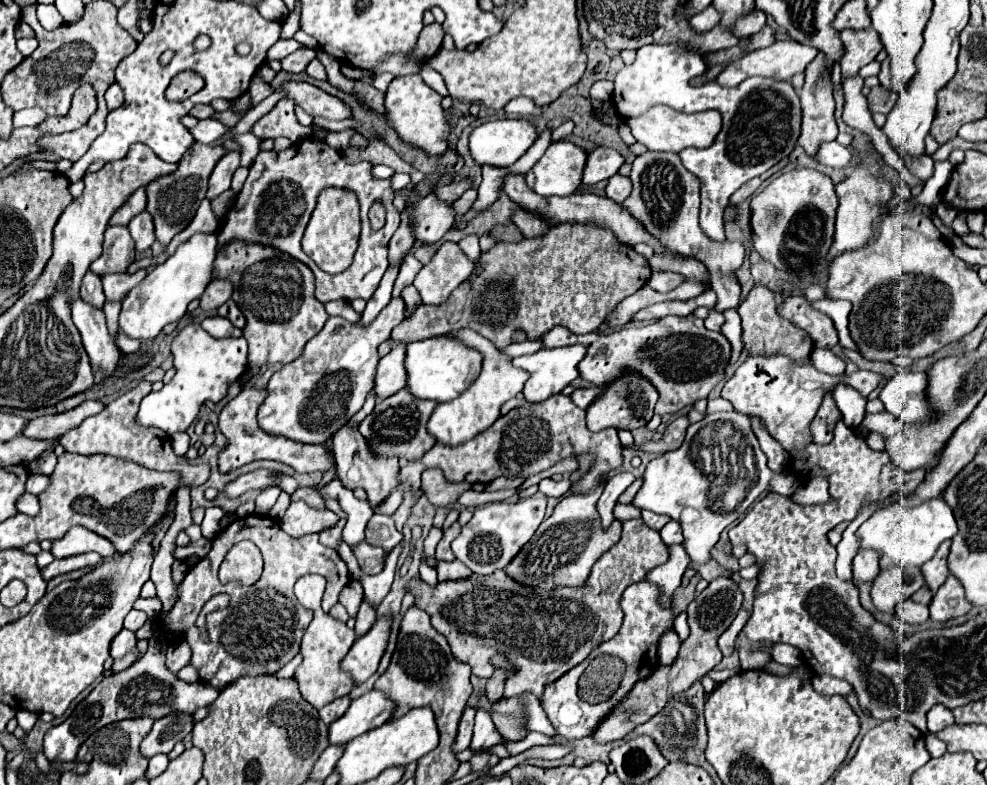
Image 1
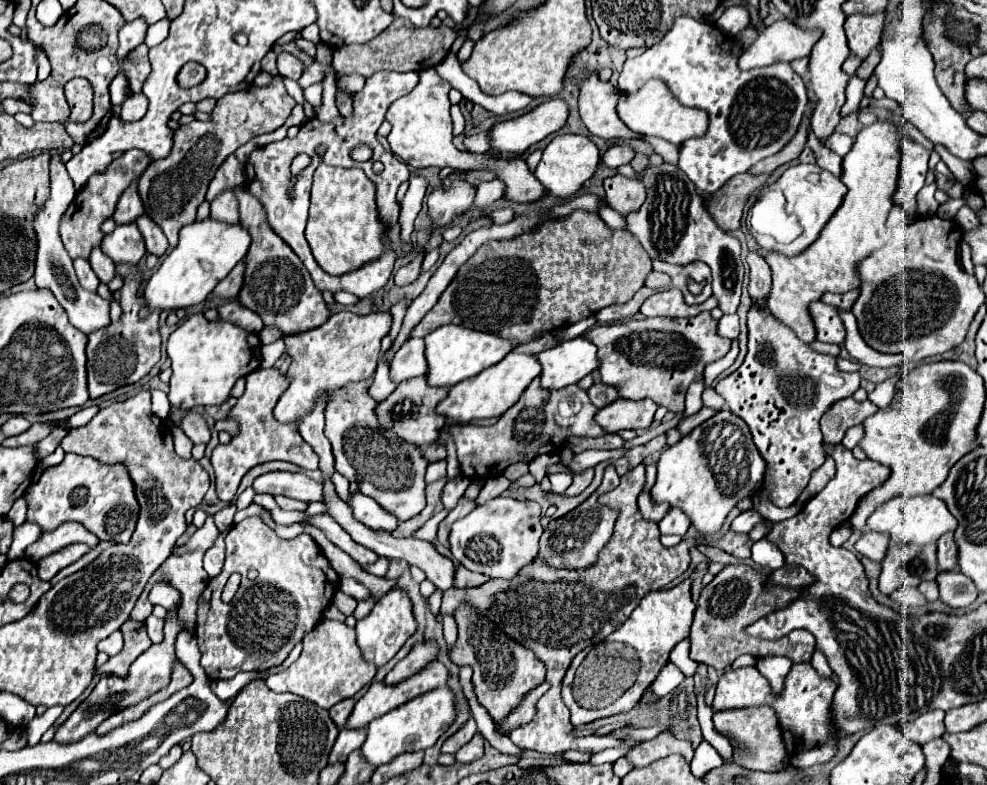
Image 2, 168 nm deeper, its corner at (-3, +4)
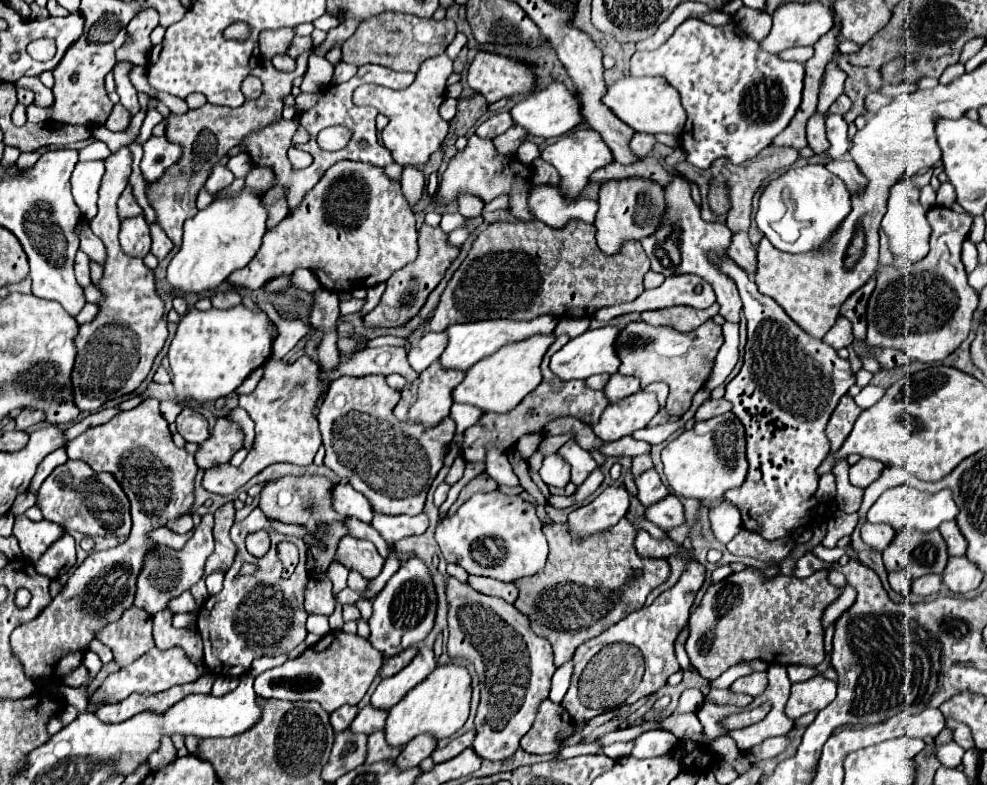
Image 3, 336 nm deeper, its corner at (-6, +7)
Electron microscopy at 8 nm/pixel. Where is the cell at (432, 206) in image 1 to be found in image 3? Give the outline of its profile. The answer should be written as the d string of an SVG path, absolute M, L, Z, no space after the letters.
M470 135L466 149L460 151L450 161L448 169L444 171L438 197L440 197L442 203L450 203L460 193L470 193L470 195L480 197L484 203L490 203L492 199L496 199L500 195L508 195L510 197L508 211L520 221L532 221L534 215L528 207L528 195L530 195L530 189L532 189L530 177L532 177L532 167L520 163L516 155L500 155L490 139Z

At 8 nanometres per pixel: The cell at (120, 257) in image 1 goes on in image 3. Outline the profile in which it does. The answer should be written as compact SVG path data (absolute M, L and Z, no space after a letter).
M142 215L122 221L120 245L130 257L144 257L150 251L150 227Z

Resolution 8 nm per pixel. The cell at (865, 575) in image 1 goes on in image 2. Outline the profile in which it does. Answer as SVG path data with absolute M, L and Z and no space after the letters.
M865 532L857 542L855 550L869 558L871 562L881 562L885 558L885 552L889 548L889 536L887 534L877 534L877 532Z

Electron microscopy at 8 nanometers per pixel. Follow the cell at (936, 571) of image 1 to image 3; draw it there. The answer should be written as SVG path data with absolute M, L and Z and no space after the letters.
M946 521L938 527L938 531L942 533L946 545L948 545L948 555L964 555L966 553L966 539L960 533L956 521Z

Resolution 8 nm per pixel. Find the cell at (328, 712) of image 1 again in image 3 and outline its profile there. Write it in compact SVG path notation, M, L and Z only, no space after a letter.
M344 705L344 707L336 709L336 711L330 715L330 725L332 725L332 729L334 729L336 733L348 729L350 723L354 721L356 713L358 713L358 707L354 707L354 705L352 705L352 707L350 707L350 705Z

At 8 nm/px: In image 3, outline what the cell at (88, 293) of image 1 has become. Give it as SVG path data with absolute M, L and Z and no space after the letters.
M78 251L78 253L76 253L76 259L74 259L74 275L76 275L76 281L78 281L80 287L92 285L92 281L90 281L88 257L86 257L86 253L82 253L82 251Z

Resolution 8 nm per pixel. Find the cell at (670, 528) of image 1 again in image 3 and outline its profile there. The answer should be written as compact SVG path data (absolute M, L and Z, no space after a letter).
M666 495L664 499L648 505L644 509L648 521L658 525L660 529L672 529L684 523L684 509L682 503L674 495Z

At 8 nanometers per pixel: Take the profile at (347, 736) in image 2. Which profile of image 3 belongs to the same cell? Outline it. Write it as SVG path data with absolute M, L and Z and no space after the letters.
M366 705L364 709L358 711L358 715L356 715L354 723L350 725L350 729L354 729L356 733L366 733L366 735L370 735L370 733L374 733L374 731L378 731L378 729L384 729L386 717L388 717L388 711L376 709L376 707L372 707L372 705Z

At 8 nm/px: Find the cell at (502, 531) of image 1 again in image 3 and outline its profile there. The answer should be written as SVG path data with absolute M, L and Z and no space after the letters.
M500 491L474 493L452 517L444 517L438 521L434 537L446 563L456 563L464 567L470 575L482 575L504 583L514 583L516 579L538 573L546 565L548 543L542 533L540 519L536 515L536 507L518 495L504 495Z

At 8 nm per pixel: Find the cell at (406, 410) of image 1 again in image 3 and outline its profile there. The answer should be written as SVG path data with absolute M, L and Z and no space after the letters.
M438 361L432 363L426 371L420 373L420 377L410 383L408 387L402 389L402 399L394 409L394 415L404 421L404 423L420 423L426 429L438 425L438 421L442 421L452 407L452 391L454 387L464 379L464 371L454 371L454 369L444 369Z

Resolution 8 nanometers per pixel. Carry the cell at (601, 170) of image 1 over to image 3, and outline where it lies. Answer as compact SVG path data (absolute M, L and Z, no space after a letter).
M634 133L632 141L630 141L630 147L638 157L646 157L652 151L654 143L656 143L654 135L650 135L650 133Z

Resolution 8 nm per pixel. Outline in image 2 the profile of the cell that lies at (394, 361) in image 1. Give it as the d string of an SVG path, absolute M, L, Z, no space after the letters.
M409 338L393 356L391 360L391 380L395 384L401 384L403 380L415 378L425 374L427 370L427 362L423 360L423 352L425 352L425 344L423 338Z

